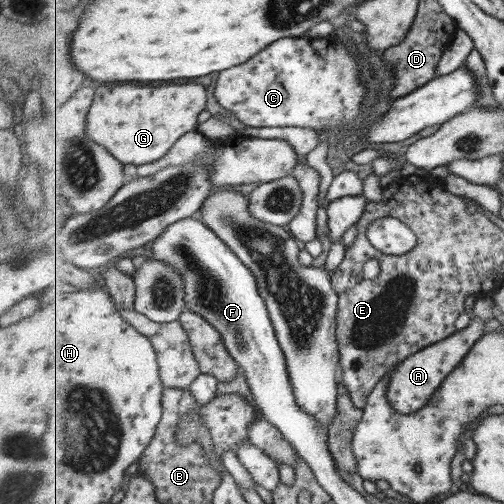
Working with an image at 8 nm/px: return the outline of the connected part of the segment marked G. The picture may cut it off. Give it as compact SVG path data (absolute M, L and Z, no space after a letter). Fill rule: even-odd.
M105 84L96 88L96 95L87 115L88 135L109 149L123 164L142 164L159 160L187 132L198 127L200 114L207 108L207 90L203 84L173 84L173 86L141 86L141 84Z

